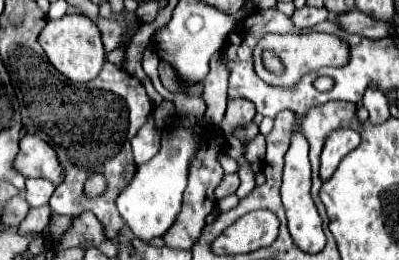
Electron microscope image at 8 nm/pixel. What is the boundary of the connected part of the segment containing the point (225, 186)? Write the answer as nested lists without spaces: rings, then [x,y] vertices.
[[[237,173],[225,175],[225,177],[221,179],[221,183],[219,183],[219,187],[215,189],[215,197],[221,199],[221,197],[225,197],[225,195],[231,195],[231,193],[237,191],[237,187],[239,187],[239,177],[237,177]]]

